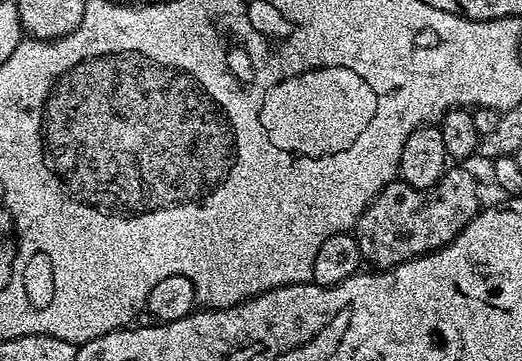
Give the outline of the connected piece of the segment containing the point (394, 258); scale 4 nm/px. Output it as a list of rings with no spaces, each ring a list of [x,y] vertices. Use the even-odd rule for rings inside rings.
[[[448,166],[441,181],[437,181],[437,185],[433,185],[429,189],[413,189],[413,185],[402,181],[385,185],[385,189],[381,189],[381,193],[377,193],[377,197],[368,205],[365,213],[361,213],[358,223],[353,228],[355,240],[363,254],[364,264],[372,263],[370,265],[372,268],[388,271],[389,268],[401,265],[405,261],[413,261],[417,257],[449,246],[465,229],[465,225],[469,225],[469,221],[473,221],[473,217],[481,210],[479,183],[475,180],[474,173],[466,171],[463,167],[466,166]]]

